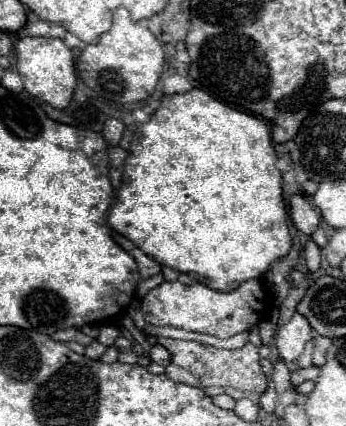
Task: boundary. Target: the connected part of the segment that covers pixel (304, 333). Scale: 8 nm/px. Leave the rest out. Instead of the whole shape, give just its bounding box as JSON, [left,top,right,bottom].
[274,314,314,362]

